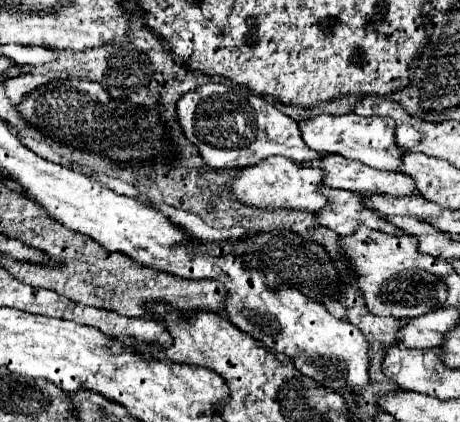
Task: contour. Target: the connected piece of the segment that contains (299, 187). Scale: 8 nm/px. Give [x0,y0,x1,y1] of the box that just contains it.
[231,156,327,212]

